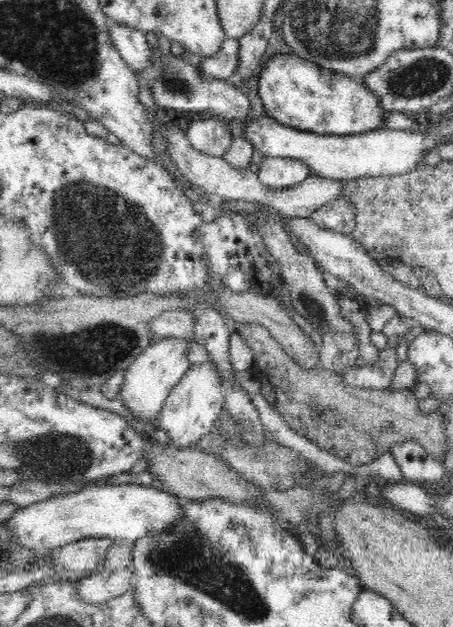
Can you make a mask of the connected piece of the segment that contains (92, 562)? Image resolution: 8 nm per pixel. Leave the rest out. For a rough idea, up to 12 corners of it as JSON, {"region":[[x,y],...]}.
{"region":[[81,539],[50,554],[66,577],[101,569],[113,541]]}

